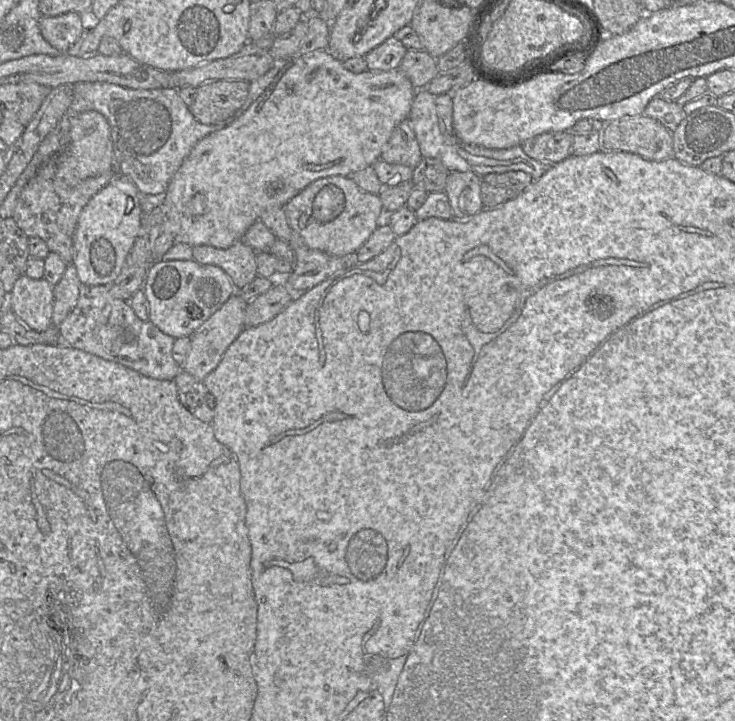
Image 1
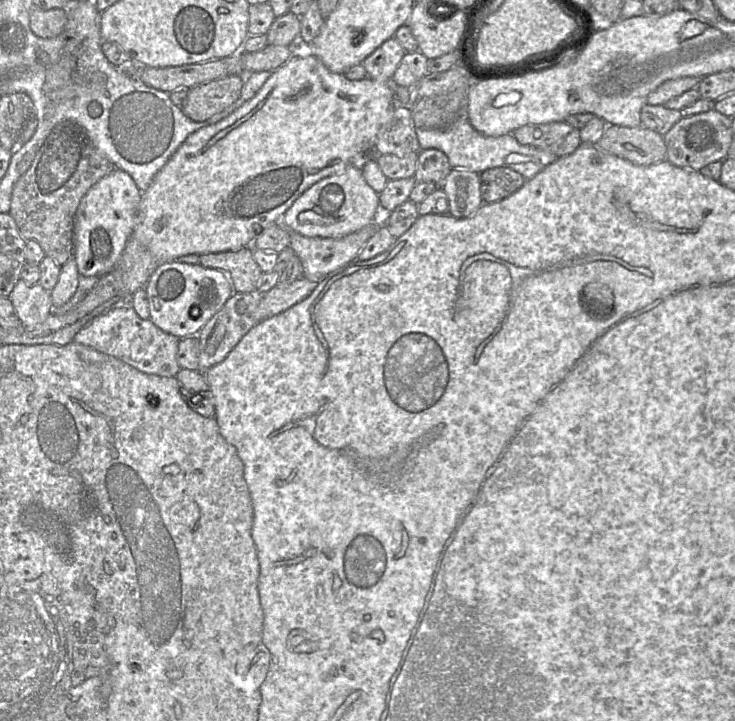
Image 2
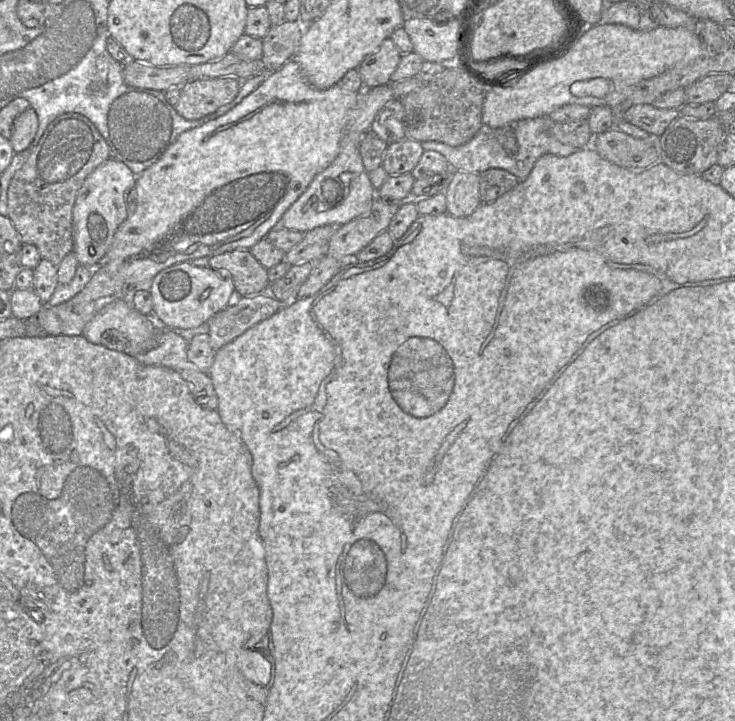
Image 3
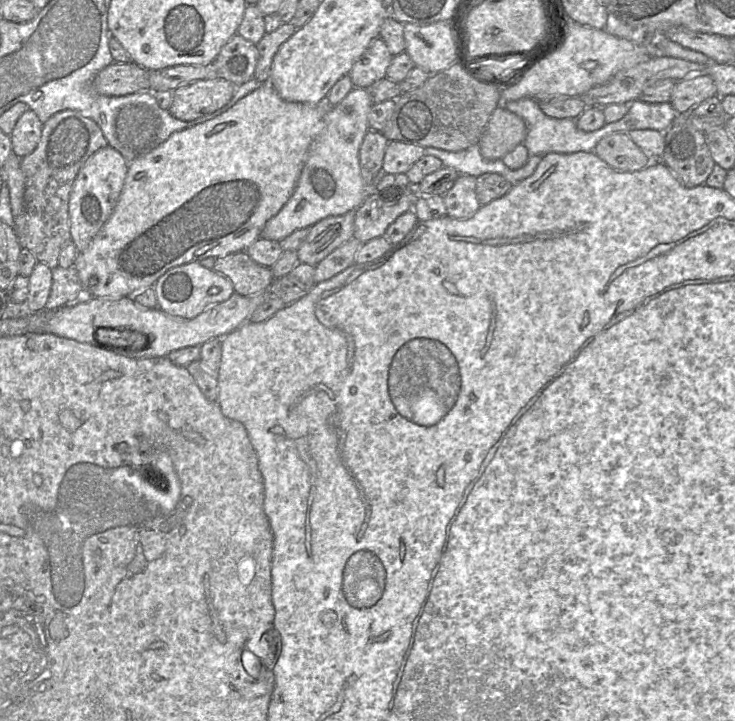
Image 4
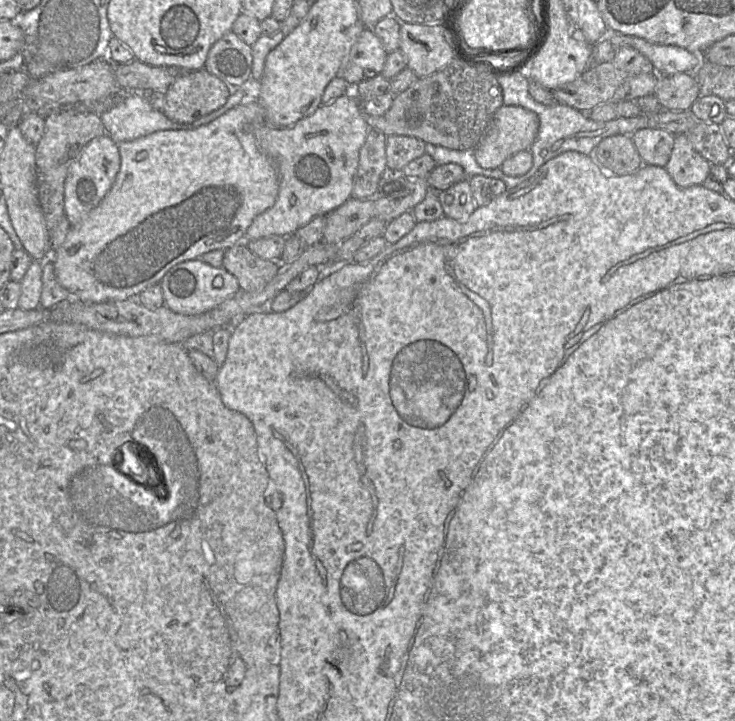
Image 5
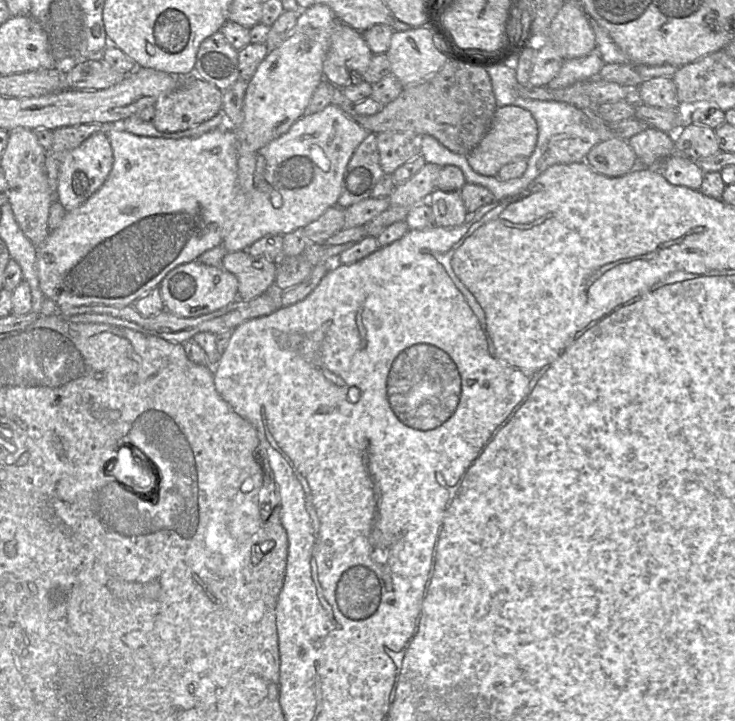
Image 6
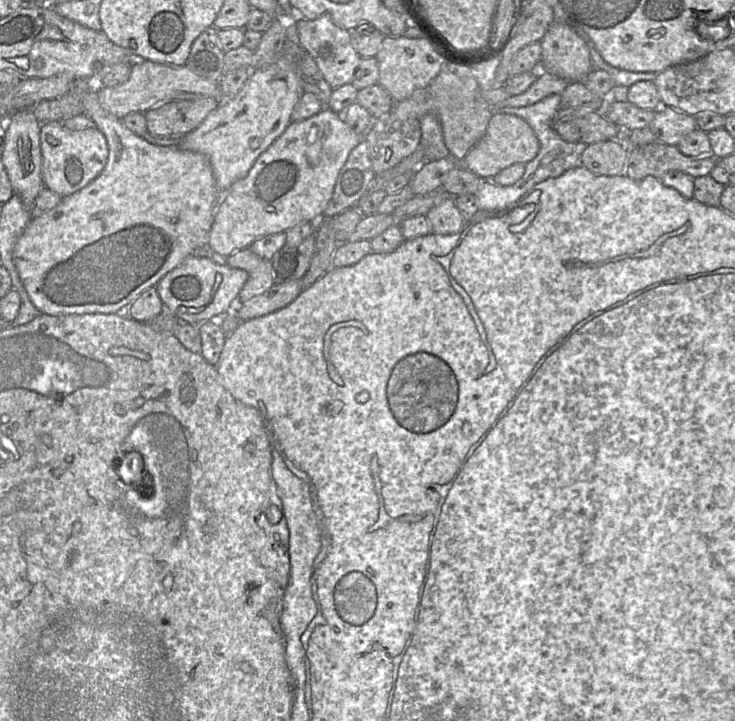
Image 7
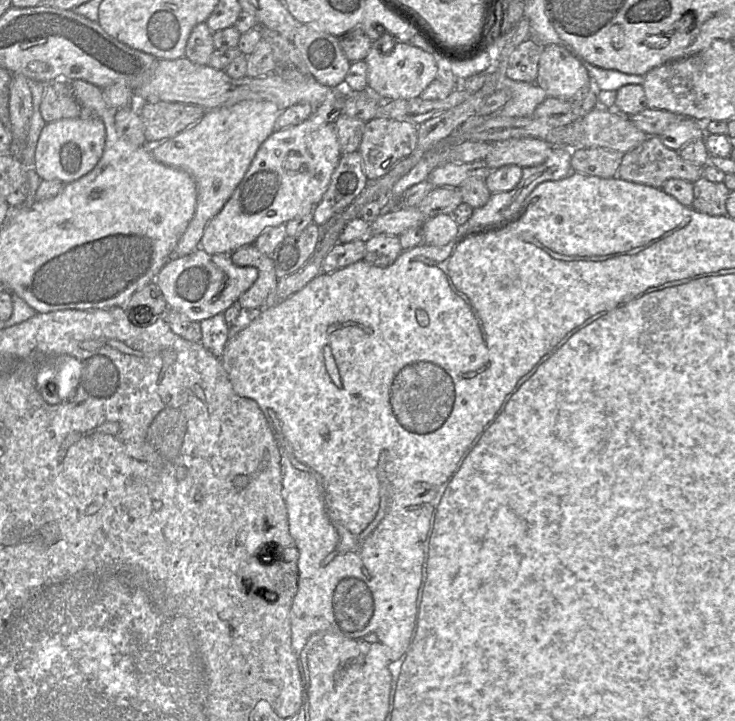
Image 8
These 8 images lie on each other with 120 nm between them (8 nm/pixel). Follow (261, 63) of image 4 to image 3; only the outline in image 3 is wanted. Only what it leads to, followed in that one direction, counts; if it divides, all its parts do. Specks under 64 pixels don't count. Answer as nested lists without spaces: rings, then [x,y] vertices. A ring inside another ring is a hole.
[[[284,21],[271,26],[262,39],[262,62],[265,72],[271,73],[279,70],[291,60],[300,43],[303,26],[299,21]]]

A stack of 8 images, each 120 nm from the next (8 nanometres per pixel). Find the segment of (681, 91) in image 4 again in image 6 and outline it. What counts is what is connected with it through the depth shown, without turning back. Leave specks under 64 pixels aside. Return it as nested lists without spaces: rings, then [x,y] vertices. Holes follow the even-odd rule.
[[[656,77],[643,80],[638,86],[638,92],[645,105],[677,109],[681,104],[672,78]]]

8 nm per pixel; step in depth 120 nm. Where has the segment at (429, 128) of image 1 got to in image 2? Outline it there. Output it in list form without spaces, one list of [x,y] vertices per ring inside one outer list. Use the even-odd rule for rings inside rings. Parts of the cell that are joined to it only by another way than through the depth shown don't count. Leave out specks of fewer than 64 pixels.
[[[467,106],[459,111],[459,117],[445,129],[416,128],[421,150],[438,149],[448,158],[451,168],[476,172],[496,167],[507,167],[519,172],[526,180],[530,180],[542,169],[553,163],[558,157],[537,147],[522,145],[512,134],[499,137],[484,136],[469,123]]]

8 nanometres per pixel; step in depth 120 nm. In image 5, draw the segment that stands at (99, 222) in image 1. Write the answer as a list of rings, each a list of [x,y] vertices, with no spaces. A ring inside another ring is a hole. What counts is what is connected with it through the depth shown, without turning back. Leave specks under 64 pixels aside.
[[[106,133],[92,139],[70,165],[65,180],[64,210],[71,226],[79,224],[106,196],[119,172],[118,144]]]

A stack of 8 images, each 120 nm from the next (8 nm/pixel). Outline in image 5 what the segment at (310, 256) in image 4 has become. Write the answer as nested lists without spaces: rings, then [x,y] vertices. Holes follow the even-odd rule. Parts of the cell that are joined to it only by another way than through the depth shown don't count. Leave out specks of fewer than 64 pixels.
[[[350,197],[344,204],[326,215],[322,242],[338,245],[359,231],[374,218],[374,201]]]

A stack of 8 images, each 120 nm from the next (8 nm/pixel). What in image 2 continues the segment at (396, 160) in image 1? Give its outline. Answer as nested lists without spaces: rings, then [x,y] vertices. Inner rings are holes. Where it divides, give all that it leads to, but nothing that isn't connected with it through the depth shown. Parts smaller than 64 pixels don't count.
[[[398,105],[393,117],[377,134],[376,153],[395,154],[399,157],[421,150],[410,105]]]

